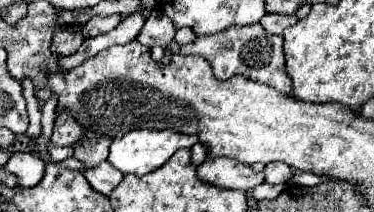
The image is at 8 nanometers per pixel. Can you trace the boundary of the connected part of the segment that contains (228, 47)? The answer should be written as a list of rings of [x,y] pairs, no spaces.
[[[260,22],[248,24],[248,26],[230,26],[228,30],[222,30],[218,34],[210,36],[198,36],[192,44],[182,46],[182,56],[198,54],[206,58],[216,74],[218,80],[228,80],[232,76],[244,76],[248,80],[268,84],[282,94],[290,94],[292,80],[286,74],[286,60],[284,60],[284,40],[282,36],[268,34]]]

